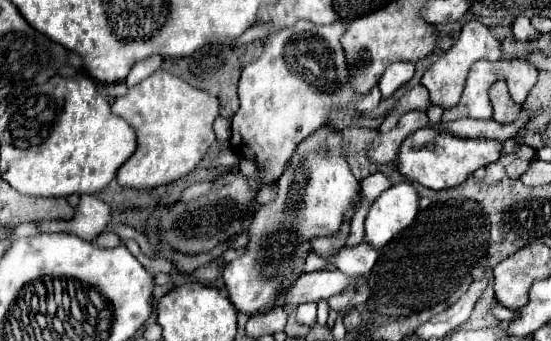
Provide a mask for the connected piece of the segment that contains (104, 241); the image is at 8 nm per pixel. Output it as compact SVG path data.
M103 231L97 239L95 239L95 243L99 245L99 247L117 247L119 243L121 243L121 239L115 235L115 233L109 233L109 231Z

